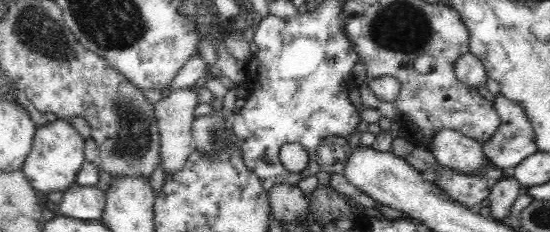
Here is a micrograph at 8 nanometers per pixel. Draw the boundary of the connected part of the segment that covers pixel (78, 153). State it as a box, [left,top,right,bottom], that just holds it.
[23,119,85,194]

